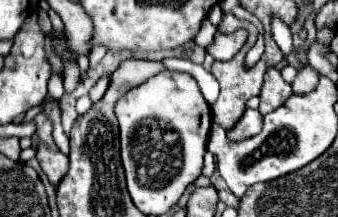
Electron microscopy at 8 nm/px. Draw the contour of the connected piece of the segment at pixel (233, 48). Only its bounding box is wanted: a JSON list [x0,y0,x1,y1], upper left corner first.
[207,28,247,60]

